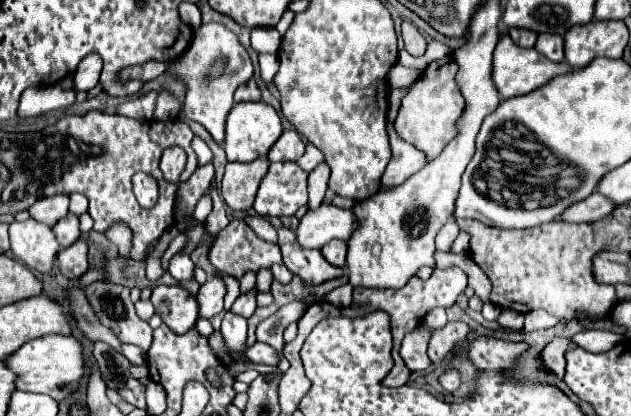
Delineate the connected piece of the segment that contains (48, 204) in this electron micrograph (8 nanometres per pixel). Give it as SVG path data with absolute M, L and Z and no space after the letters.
M57 194L49 198L37 200L31 208L29 214L37 222L43 222L47 226L53 226L57 220L61 220L69 212L69 196L67 194Z

